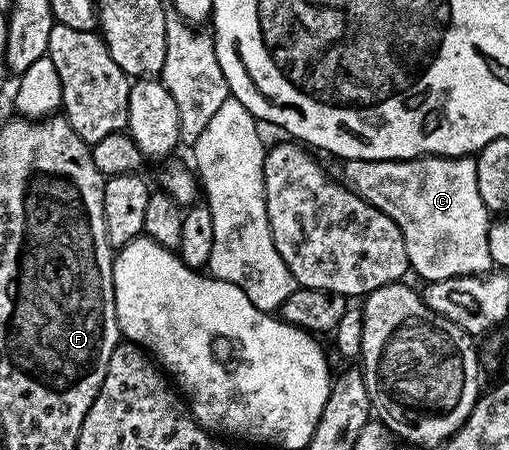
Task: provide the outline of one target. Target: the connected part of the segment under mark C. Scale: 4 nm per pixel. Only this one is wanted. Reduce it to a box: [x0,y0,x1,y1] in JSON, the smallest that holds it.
[342,155,493,281]

